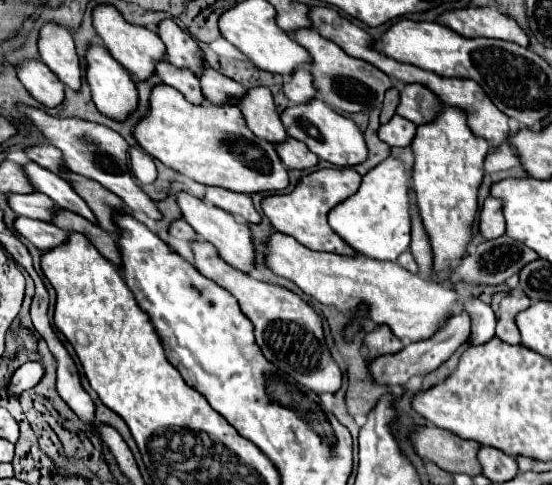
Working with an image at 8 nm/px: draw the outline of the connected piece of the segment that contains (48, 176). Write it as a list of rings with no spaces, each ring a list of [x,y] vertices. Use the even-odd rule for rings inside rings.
[[[26,162],[26,164],[22,164],[22,170],[26,172],[26,176],[28,176],[32,188],[38,190],[38,192],[42,192],[42,194],[46,194],[46,196],[50,196],[56,206],[68,208],[68,210],[72,210],[72,212],[76,212],[76,214],[88,218],[90,222],[96,222],[92,210],[90,210],[90,208],[86,206],[86,202],[72,190],[72,186],[70,186],[64,178],[60,178],[58,174],[46,170],[46,168],[42,168],[42,166],[38,166],[36,162]]]

